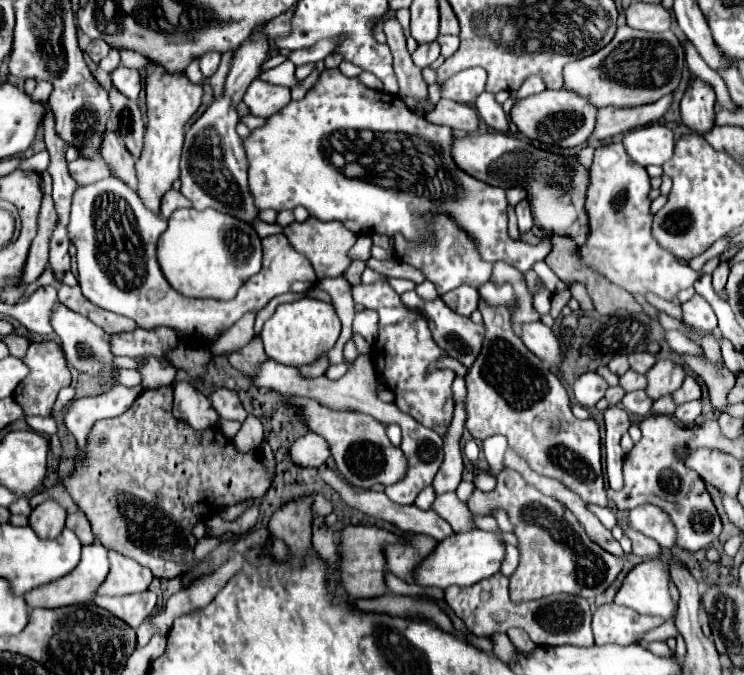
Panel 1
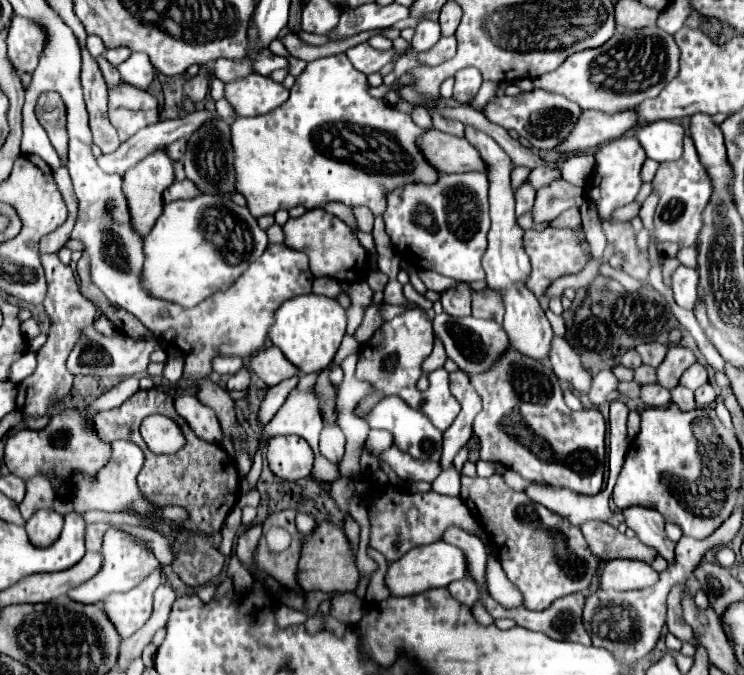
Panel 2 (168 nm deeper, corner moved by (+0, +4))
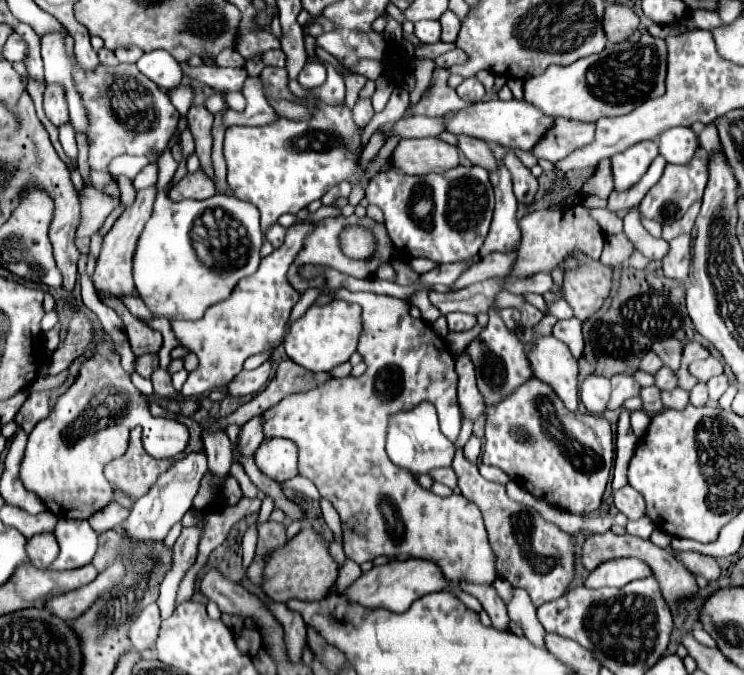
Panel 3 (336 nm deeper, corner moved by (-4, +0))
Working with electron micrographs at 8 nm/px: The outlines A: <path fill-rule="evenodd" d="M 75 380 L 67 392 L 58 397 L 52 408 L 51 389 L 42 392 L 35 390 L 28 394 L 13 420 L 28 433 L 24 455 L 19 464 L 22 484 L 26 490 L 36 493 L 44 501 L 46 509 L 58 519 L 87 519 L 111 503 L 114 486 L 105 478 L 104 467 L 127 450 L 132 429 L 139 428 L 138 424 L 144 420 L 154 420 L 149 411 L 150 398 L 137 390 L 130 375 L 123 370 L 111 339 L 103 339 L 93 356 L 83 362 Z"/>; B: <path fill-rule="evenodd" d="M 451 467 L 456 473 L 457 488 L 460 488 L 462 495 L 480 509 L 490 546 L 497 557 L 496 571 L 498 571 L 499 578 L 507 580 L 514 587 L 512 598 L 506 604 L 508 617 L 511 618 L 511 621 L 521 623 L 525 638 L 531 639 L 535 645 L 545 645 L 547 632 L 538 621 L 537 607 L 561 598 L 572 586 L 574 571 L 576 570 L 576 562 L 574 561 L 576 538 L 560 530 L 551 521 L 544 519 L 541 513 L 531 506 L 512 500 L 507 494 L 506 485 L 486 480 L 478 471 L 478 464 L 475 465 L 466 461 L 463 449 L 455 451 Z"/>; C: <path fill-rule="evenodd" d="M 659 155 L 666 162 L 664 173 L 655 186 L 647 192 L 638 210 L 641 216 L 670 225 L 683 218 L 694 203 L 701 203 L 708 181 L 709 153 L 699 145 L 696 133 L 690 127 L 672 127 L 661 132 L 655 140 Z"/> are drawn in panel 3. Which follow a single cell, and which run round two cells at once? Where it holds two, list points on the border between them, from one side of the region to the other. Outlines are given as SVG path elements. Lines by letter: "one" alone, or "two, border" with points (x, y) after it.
A: two, border (51, 408), (49, 414), (28, 433)
B: two, border (514, 587), (521, 587), (537, 606)
C: two, border (699, 145), (686, 163), (666, 163)

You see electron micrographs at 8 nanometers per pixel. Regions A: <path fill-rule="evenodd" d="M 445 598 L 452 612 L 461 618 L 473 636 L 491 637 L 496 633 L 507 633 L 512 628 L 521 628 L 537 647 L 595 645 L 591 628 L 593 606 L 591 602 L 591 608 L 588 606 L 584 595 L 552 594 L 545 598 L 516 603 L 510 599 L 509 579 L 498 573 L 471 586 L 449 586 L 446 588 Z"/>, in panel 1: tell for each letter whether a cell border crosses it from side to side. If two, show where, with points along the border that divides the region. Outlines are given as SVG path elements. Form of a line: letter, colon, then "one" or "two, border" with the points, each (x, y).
A: one

